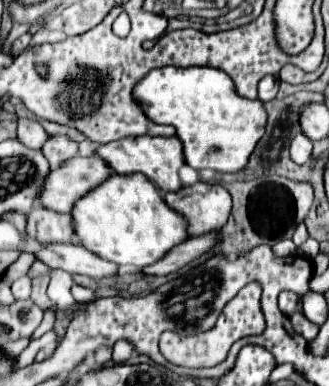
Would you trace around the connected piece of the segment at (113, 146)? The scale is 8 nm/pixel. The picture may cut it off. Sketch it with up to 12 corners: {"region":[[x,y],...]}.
{"region":[[121,138],[95,154],[117,174],[181,188],[179,138]]}

